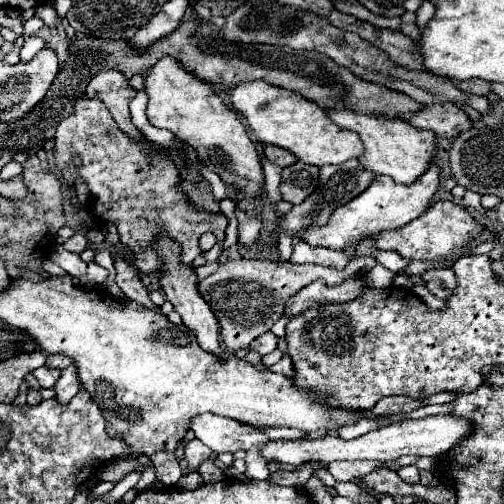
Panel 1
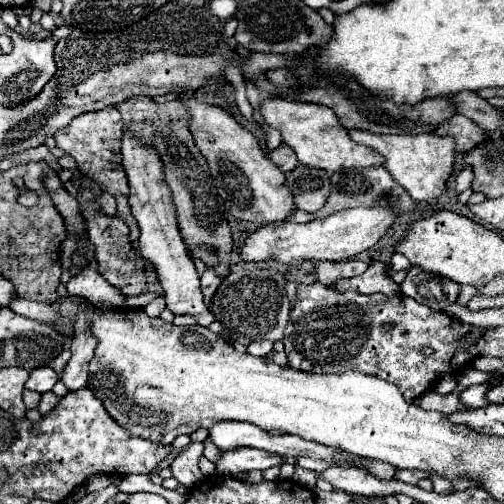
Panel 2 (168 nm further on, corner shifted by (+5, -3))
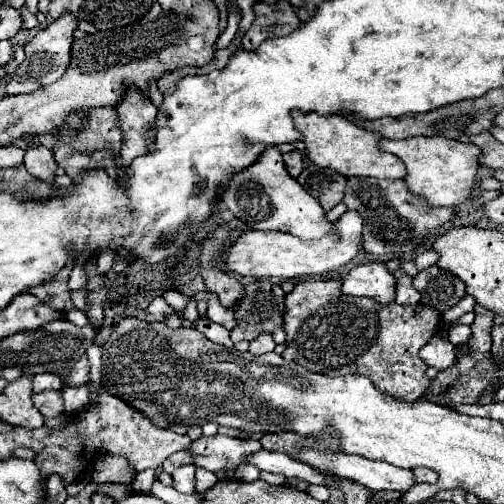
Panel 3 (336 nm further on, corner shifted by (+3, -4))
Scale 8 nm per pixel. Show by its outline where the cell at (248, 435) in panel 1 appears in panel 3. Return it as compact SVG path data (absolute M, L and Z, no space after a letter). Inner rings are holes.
M307 449L307 451L299 451L297 455L299 461L307 461L309 465L315 465L319 469L331 471L335 477L343 477L343 479L351 479L357 481L373 491L381 491L381 489L391 489L391 491L399 491L399 493L407 493L417 481L413 471L409 469L399 469L395 465L383 463L383 461L373 461L367 457L359 457L359 455L347 455L347 453L329 453L329 451L319 451L319 449Z

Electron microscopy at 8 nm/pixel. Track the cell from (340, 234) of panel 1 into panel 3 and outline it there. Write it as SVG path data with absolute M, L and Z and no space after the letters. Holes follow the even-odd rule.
M347 211L335 221L335 235L303 241L283 231L245 231L225 253L223 265L227 271L241 277L279 277L295 279L303 275L321 275L347 265L361 251L361 217L357 211Z

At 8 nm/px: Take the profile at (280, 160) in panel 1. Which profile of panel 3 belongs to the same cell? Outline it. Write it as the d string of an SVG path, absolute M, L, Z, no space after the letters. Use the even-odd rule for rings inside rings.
M299 151L285 153L283 159L285 159L285 167L287 167L287 171L289 171L291 177L297 177L303 171L303 159L301 159L301 153Z

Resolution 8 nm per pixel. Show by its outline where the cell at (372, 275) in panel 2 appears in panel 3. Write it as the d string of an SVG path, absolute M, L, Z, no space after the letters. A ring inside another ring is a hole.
M393 259L387 263L389 271L395 275L397 279L397 303L401 305L413 305L413 303L419 303L421 295L419 291L413 287L413 277L409 277L403 269L401 269L401 261L399 259Z

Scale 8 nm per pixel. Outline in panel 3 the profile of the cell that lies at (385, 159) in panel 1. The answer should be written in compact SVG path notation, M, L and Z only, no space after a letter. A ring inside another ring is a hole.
M411 137L403 141L381 141L381 149L397 155L405 167L405 183L415 195L423 195L431 207L455 207L467 201L477 185L477 169L481 165L481 149L473 143L461 143L443 137Z

